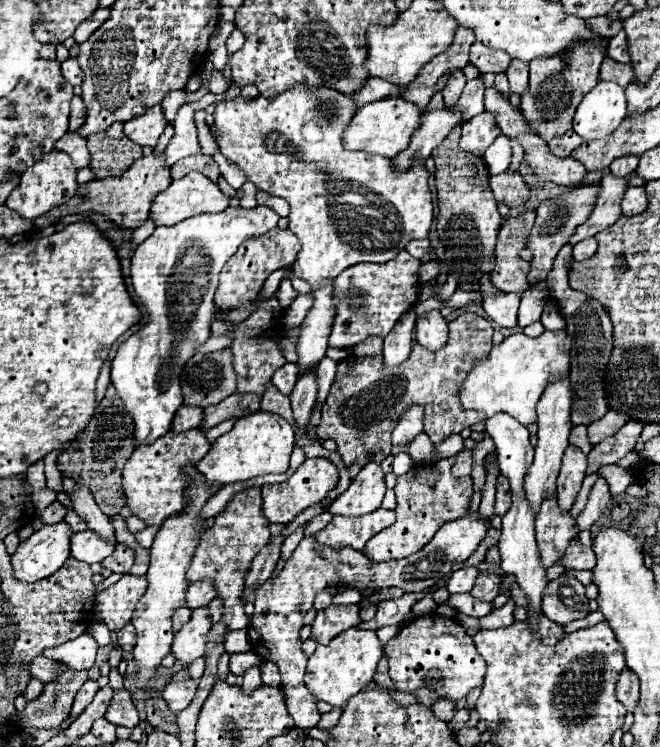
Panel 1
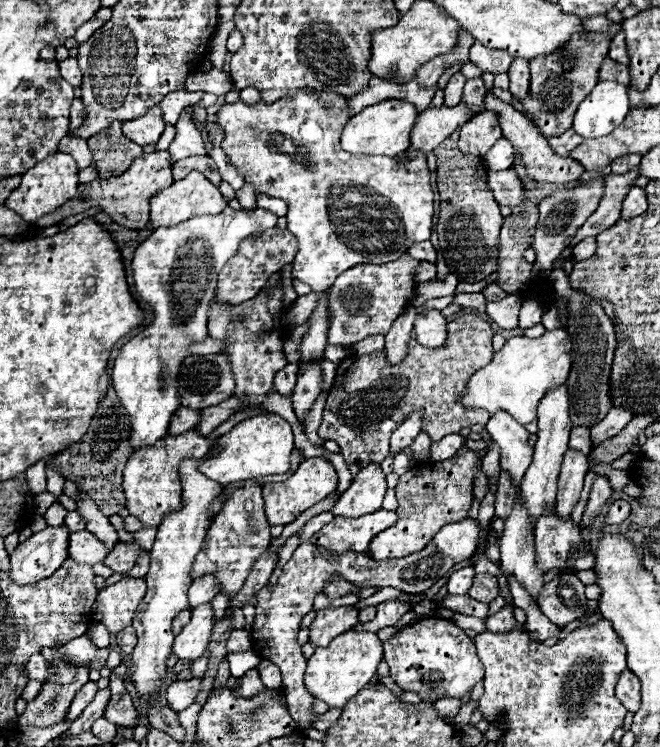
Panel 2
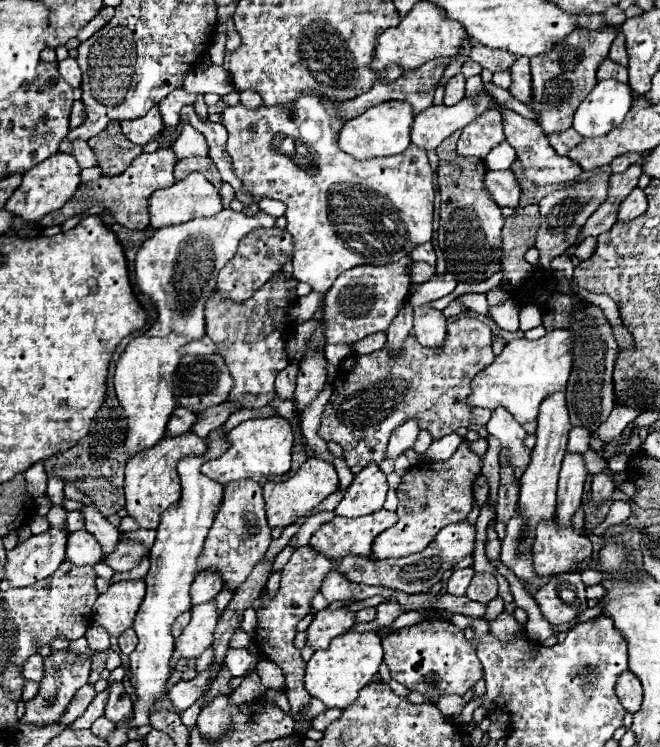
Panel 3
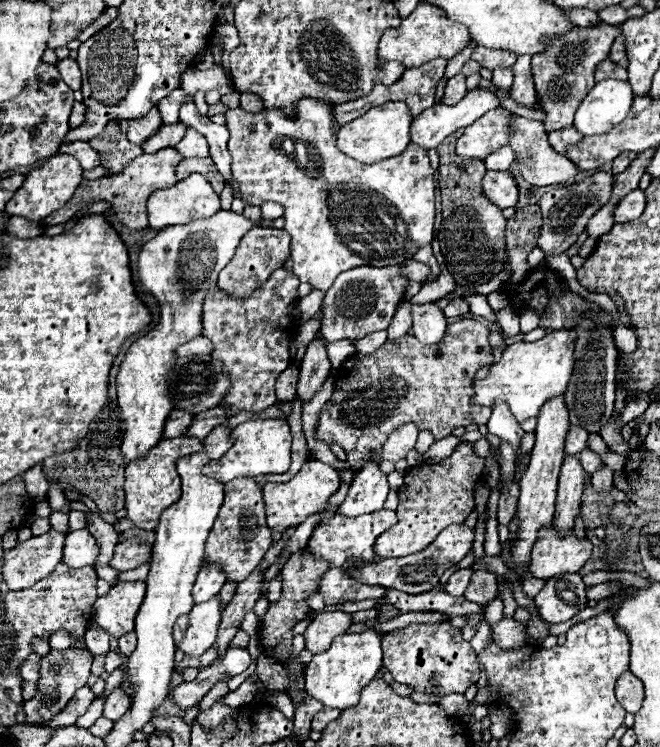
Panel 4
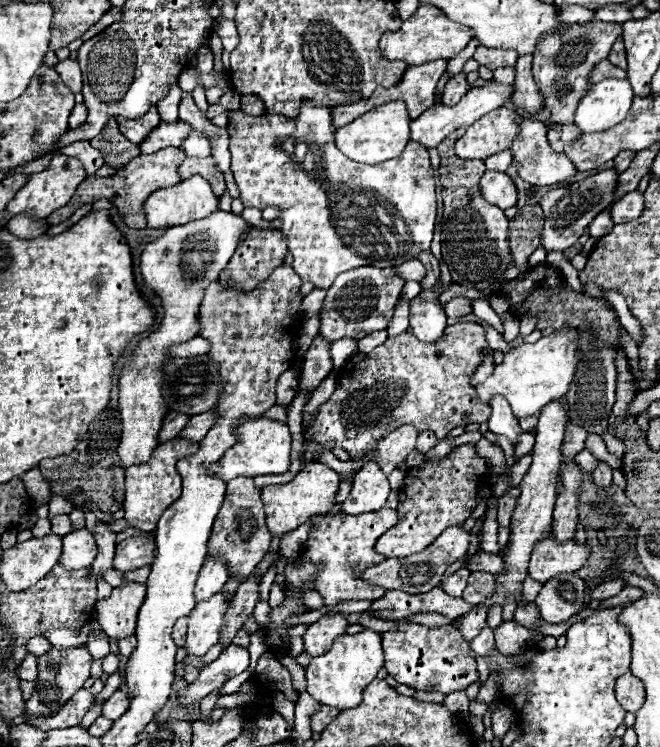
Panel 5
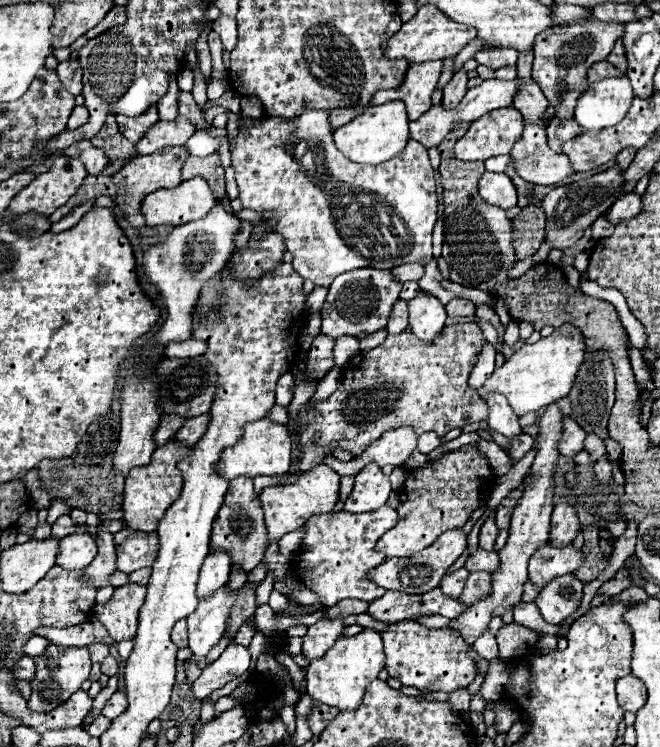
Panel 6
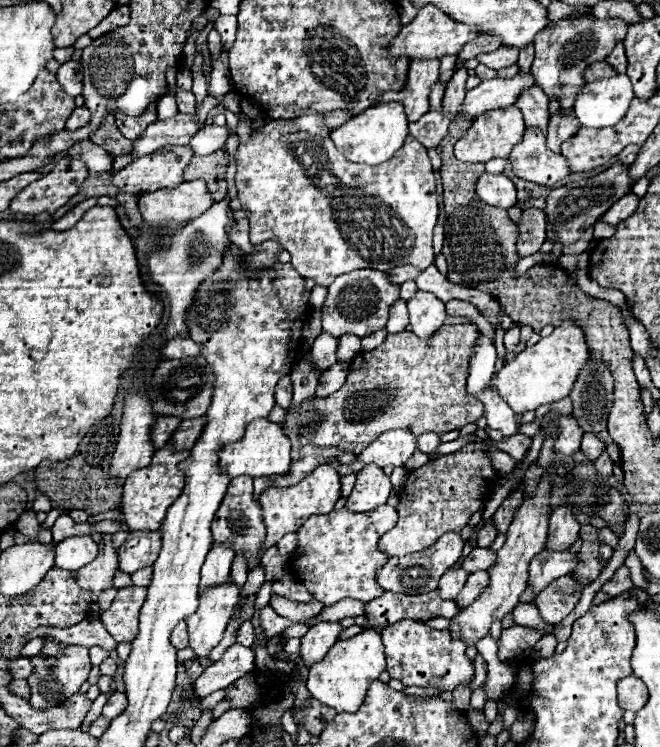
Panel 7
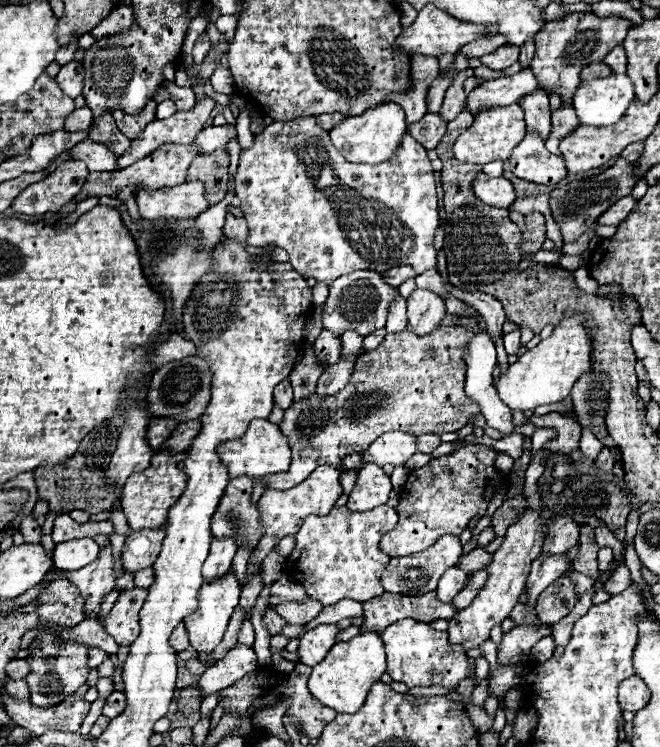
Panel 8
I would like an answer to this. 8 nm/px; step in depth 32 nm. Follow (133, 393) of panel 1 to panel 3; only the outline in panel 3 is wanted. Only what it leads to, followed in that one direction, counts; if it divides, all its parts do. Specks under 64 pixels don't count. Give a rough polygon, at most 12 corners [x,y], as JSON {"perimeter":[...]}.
{"perimeter":[[264,212],[160,228],[136,284],[158,320],[116,364],[128,458],[164,438],[180,348]]}

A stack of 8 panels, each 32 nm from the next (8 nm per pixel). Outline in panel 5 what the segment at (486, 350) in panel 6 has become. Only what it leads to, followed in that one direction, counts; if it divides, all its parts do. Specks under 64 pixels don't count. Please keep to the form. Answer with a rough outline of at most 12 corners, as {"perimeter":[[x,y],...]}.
{"perimeter":[[494,350],[474,370],[470,384],[478,386],[494,370]]}

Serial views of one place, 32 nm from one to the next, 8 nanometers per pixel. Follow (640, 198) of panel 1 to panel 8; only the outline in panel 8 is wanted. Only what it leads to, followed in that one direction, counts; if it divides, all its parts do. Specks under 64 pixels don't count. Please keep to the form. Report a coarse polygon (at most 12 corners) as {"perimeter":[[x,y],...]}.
{"perimeter":[[620,198],[610,206],[596,224],[618,226],[628,218],[636,200]]}

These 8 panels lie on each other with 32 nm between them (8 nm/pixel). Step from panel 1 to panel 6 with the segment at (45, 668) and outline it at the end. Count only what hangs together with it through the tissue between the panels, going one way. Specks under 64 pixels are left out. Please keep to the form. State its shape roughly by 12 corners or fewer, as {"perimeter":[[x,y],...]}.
{"perimeter":[[22,656],[18,662],[18,680],[34,676],[34,658]]}

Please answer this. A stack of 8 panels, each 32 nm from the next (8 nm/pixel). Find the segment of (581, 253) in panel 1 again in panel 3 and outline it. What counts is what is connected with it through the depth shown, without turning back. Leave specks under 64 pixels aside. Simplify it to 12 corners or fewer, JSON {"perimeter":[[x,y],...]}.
{"perimeter":[[588,238],[576,248],[580,260],[588,260],[596,250],[596,238]]}

